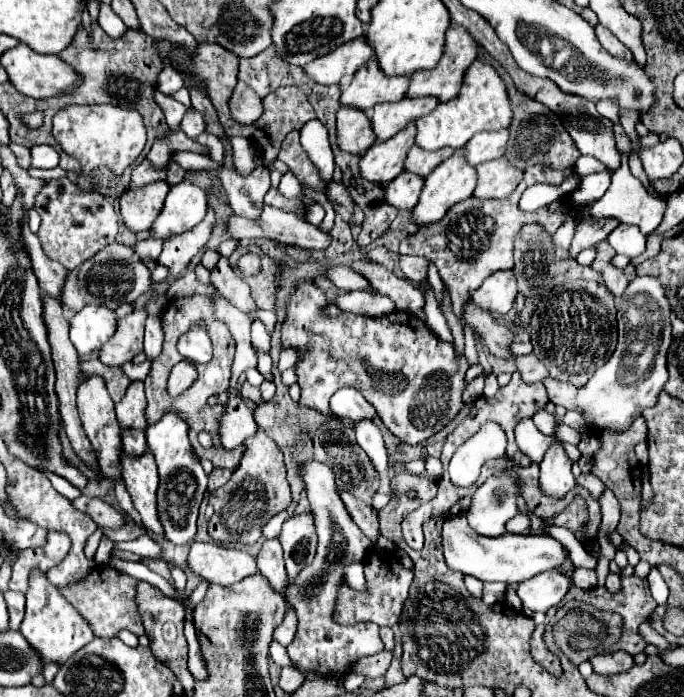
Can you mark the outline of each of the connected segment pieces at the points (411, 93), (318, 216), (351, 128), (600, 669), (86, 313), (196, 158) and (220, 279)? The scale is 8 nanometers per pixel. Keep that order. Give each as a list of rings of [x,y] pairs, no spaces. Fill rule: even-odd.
[[[452,24],[452,26],[446,30],[444,54],[442,54],[438,66],[432,68],[432,70],[414,72],[414,76],[410,76],[410,88],[408,88],[408,92],[406,92],[406,98],[434,96],[434,98],[438,98],[438,102],[448,102],[448,100],[452,100],[452,98],[458,96],[458,92],[460,92],[464,70],[476,60],[476,56],[478,56],[478,44],[476,44],[476,40],[474,40],[464,28],[458,28],[456,24]]]
[[[314,202],[310,208],[308,208],[308,214],[306,214],[306,220],[308,222],[312,222],[314,226],[318,226],[322,220],[324,220],[324,208],[322,208],[322,204],[318,204],[318,202]]]
[[[354,108],[336,112],[336,136],[340,150],[348,154],[362,154],[376,142],[374,132],[370,132],[370,120],[366,120],[364,112],[354,112]]]
[[[608,652],[608,654],[594,654],[590,656],[590,664],[596,674],[614,676],[620,672],[628,672],[634,666],[634,660],[628,652]]]
[[[90,304],[70,320],[70,340],[78,354],[90,354],[106,344],[116,330],[116,314],[110,308]]]
[[[191,151],[176,152],[172,156],[185,171],[204,170],[208,167],[221,168],[223,163],[212,162],[209,158]]]
[[[228,258],[218,260],[218,268],[212,272],[212,284],[214,284],[214,288],[218,288],[218,294],[222,298],[226,296],[226,300],[230,304],[234,304],[236,308],[240,308],[242,312],[256,310],[248,284],[236,274],[236,270],[230,266]]]

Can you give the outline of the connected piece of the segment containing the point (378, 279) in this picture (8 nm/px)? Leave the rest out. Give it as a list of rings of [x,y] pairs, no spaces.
[[[354,260],[352,262],[352,270],[360,272],[364,278],[368,278],[372,282],[372,286],[388,296],[390,300],[394,300],[398,310],[406,310],[406,312],[418,312],[424,308],[424,296],[422,292],[408,280],[394,276],[390,270],[386,270],[384,266],[376,264],[376,262],[366,262],[366,260]]]

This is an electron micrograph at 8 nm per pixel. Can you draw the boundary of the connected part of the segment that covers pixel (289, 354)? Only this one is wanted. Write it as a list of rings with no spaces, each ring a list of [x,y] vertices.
[[[292,348],[283,349],[279,358],[278,370],[283,372],[288,368],[291,368],[296,356],[298,357],[298,352],[296,352],[296,350]]]

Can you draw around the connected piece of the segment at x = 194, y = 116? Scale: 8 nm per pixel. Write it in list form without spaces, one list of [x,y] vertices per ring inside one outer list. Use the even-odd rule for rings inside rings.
[[[188,108],[188,112],[184,114],[184,118],[180,122],[180,130],[190,138],[200,136],[202,132],[206,132],[206,118],[202,116],[202,112]]]

